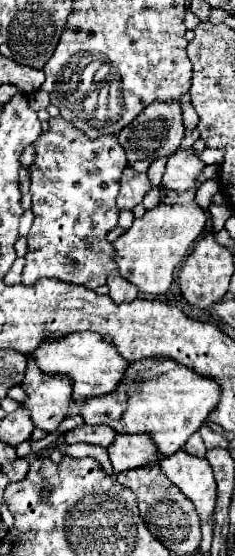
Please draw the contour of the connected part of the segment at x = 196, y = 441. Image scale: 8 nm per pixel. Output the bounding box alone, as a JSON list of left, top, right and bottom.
[183,432,207,458]

